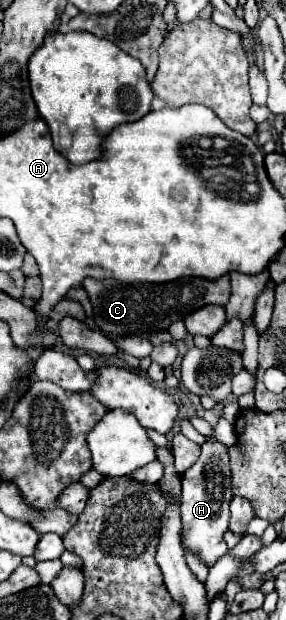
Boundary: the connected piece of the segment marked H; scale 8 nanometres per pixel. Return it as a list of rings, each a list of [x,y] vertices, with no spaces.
[[[213,436],[203,442],[199,460],[181,474],[181,522],[183,522],[183,544],[199,554],[207,566],[215,564],[217,558],[229,552],[223,534],[229,524],[229,502],[233,498],[233,484],[231,484],[231,468],[229,468],[229,454],[227,446],[215,440]]]

